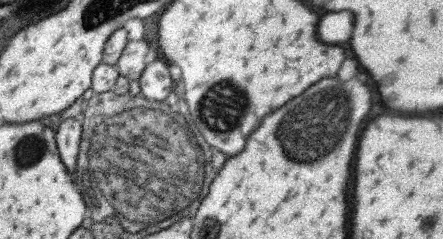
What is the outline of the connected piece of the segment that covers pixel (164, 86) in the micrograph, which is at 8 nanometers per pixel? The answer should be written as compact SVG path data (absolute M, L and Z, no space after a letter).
M155 58L146 65L137 80L140 88L138 94L152 101L166 98L174 87L168 73L168 64L162 58Z

